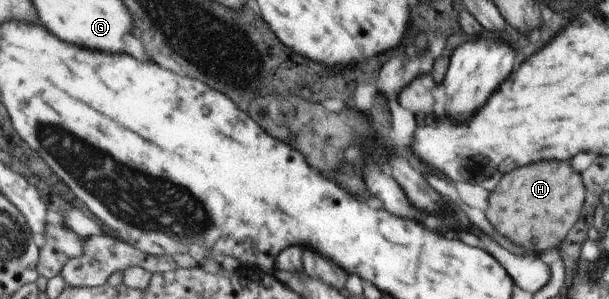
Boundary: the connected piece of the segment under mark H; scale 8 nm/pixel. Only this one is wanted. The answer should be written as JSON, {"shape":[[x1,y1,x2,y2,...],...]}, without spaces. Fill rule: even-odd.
{"shape":[[568,162,530,164,516,168,500,180,500,188,490,192,486,220,490,226,518,246,525,254,543,253,562,244,570,227,578,220,585,188,582,176]]}

